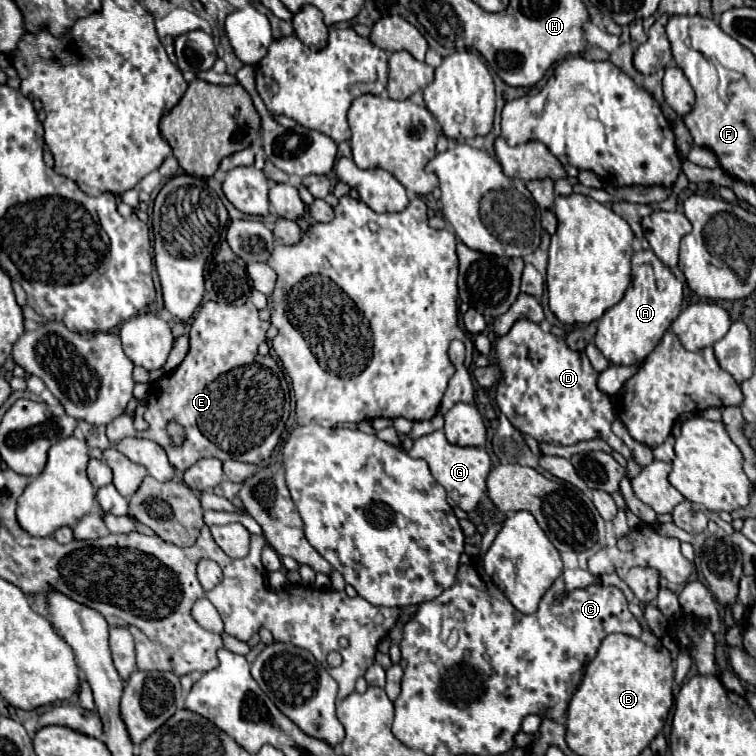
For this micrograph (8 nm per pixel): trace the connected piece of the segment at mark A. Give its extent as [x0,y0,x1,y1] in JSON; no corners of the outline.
[595,250,683,366]

